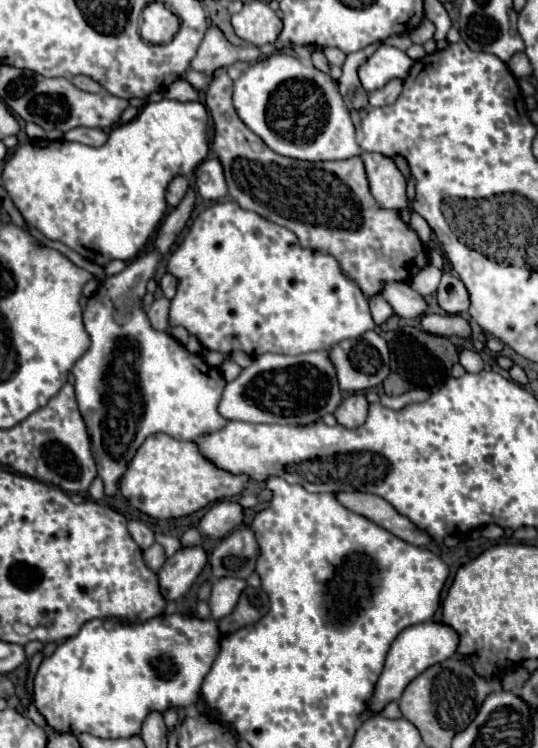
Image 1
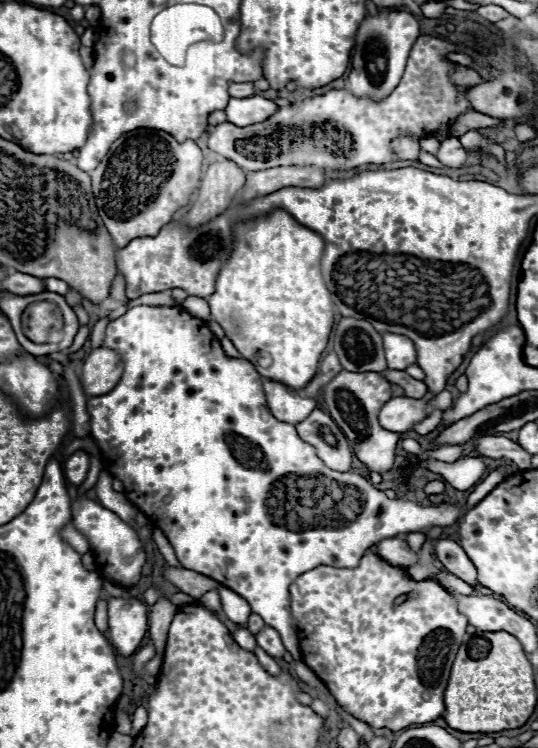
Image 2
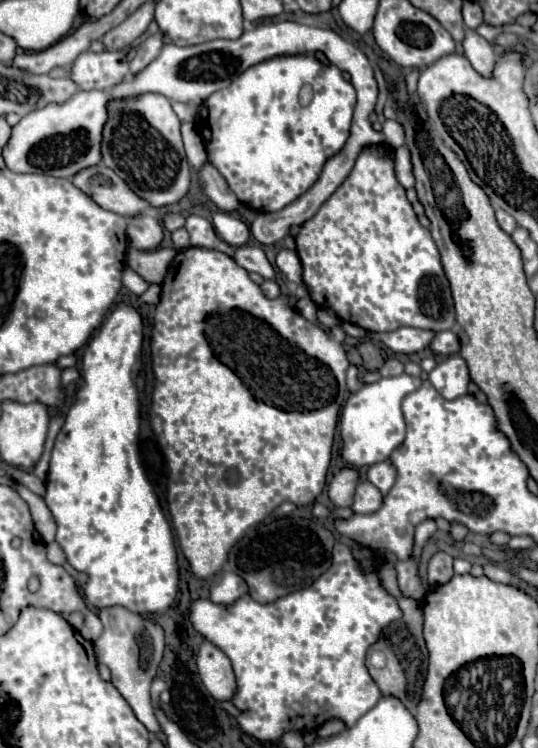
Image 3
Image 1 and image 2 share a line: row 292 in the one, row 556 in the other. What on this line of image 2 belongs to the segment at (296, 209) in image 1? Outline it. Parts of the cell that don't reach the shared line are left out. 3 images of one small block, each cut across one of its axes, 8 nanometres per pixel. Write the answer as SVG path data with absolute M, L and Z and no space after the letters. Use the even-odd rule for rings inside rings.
M368 552L358 568L318 566L304 572L292 582L290 598L304 662L350 714L374 728L390 728L392 732L404 730L410 724L434 722L444 714L444 690L468 620L456 610L456 602L440 584L432 580L416 582L404 574L404 568L390 566L380 556ZM410 592L416 596L394 606L398 596Z

